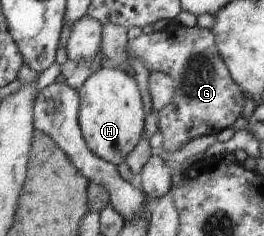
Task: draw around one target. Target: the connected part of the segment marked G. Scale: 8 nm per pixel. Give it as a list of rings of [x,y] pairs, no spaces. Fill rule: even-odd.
[[[174,23],[158,32],[152,32],[148,35],[142,33],[133,40],[128,39],[127,54],[129,59],[132,55],[142,59],[150,74],[164,72],[176,83],[174,101],[159,114],[159,132],[164,138],[164,151],[173,152],[181,149],[180,147],[184,147],[184,144],[192,143],[193,139],[200,139],[202,135],[215,135],[222,129],[232,127],[236,119],[244,117],[244,95],[237,83],[231,78],[210,28],[206,29],[198,25],[188,27]]]

